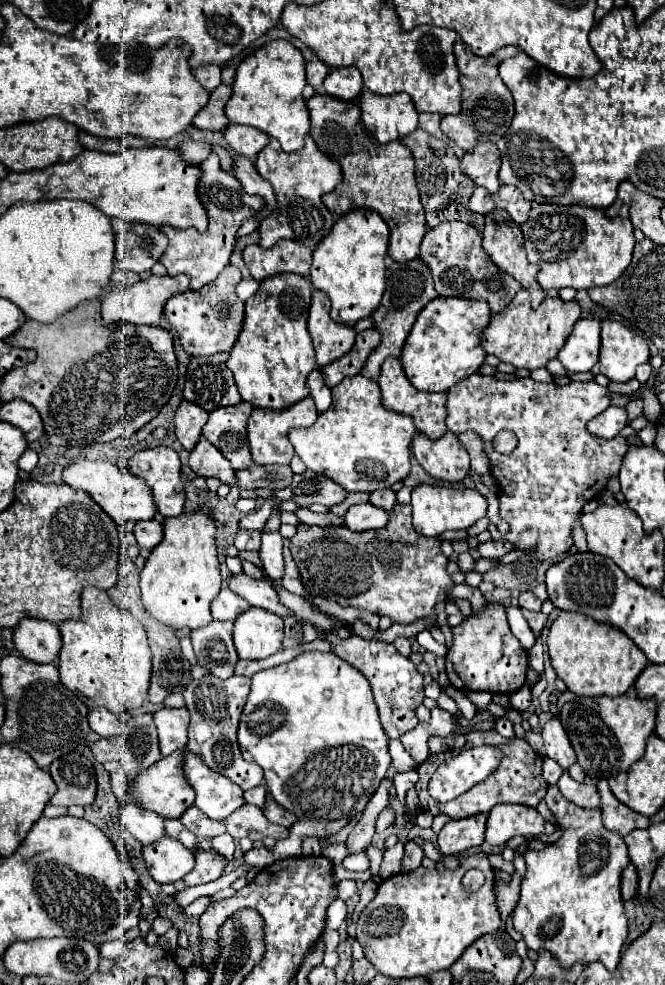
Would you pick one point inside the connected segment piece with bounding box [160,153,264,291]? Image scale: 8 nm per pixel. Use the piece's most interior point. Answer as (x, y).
(201, 256)

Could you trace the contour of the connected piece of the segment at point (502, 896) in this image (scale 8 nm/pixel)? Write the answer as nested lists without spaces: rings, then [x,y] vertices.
[[[518,873],[512,875],[510,883],[504,883],[504,881],[498,881],[496,883],[496,905],[498,905],[498,913],[500,913],[500,919],[502,923],[508,921],[508,917],[512,915],[516,903],[518,903],[518,897],[520,897],[520,885],[521,879],[518,877]]]

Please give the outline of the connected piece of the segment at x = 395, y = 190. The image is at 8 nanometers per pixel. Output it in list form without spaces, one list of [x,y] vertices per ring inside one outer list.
[[[316,93],[306,101],[306,105],[312,121],[310,135],[314,137],[318,149],[324,149],[324,153],[338,161],[344,171],[342,183],[332,193],[324,195],[324,205],[336,215],[344,215],[358,207],[378,211],[390,227],[388,255],[398,263],[416,259],[420,243],[426,235],[426,219],[414,179],[414,157],[410,149],[400,141],[380,145],[366,135],[360,125],[356,127],[354,101],[342,101],[326,93]]]

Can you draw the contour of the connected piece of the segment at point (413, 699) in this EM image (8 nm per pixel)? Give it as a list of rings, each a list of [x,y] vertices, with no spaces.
[[[328,633],[328,635],[320,635],[320,639],[328,641],[334,653],[338,653],[346,663],[354,665],[368,679],[378,705],[380,723],[388,737],[400,737],[416,727],[418,723],[416,707],[424,701],[424,677],[418,673],[416,665],[408,657],[402,657],[392,643],[368,641],[358,635],[340,639],[336,633]]]

